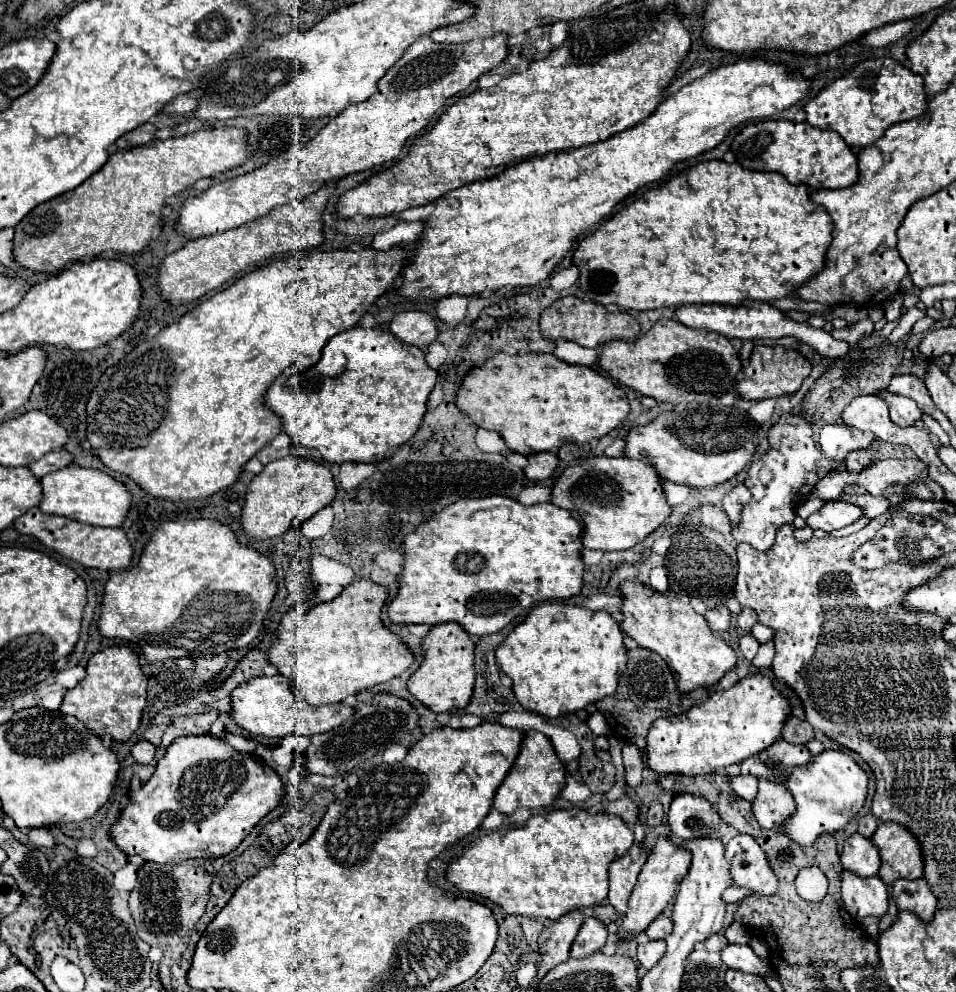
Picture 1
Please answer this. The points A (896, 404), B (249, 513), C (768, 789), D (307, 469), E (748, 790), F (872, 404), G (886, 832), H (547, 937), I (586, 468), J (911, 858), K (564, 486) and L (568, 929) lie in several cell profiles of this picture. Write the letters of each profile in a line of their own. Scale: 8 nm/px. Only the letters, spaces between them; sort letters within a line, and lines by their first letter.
A
B D
C
E
F
G J
H L
I K

